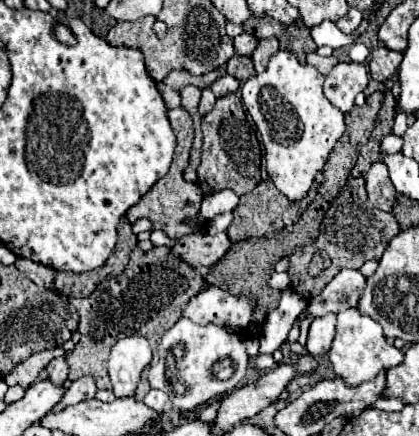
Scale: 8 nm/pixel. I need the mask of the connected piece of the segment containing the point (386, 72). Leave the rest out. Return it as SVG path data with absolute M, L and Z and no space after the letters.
M377 47L371 51L371 59L369 59L369 71L371 71L371 77L375 81L389 81L395 73L397 73L397 67L401 63L401 53L397 51L391 51L387 47Z

